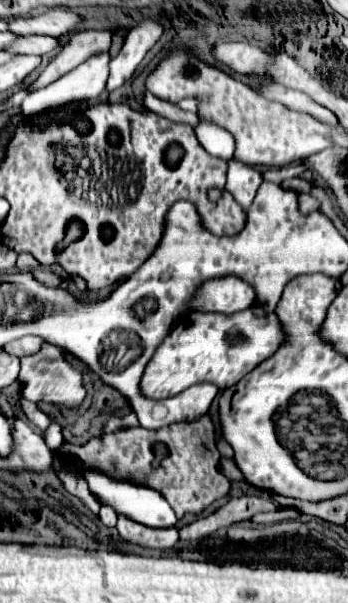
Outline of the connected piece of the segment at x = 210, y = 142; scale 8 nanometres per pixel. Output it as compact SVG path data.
M201 119L199 125L195 127L195 137L201 143L201 147L213 155L219 157L223 161L231 161L233 159L233 151L235 151L235 139L231 133L227 133L223 127Z

